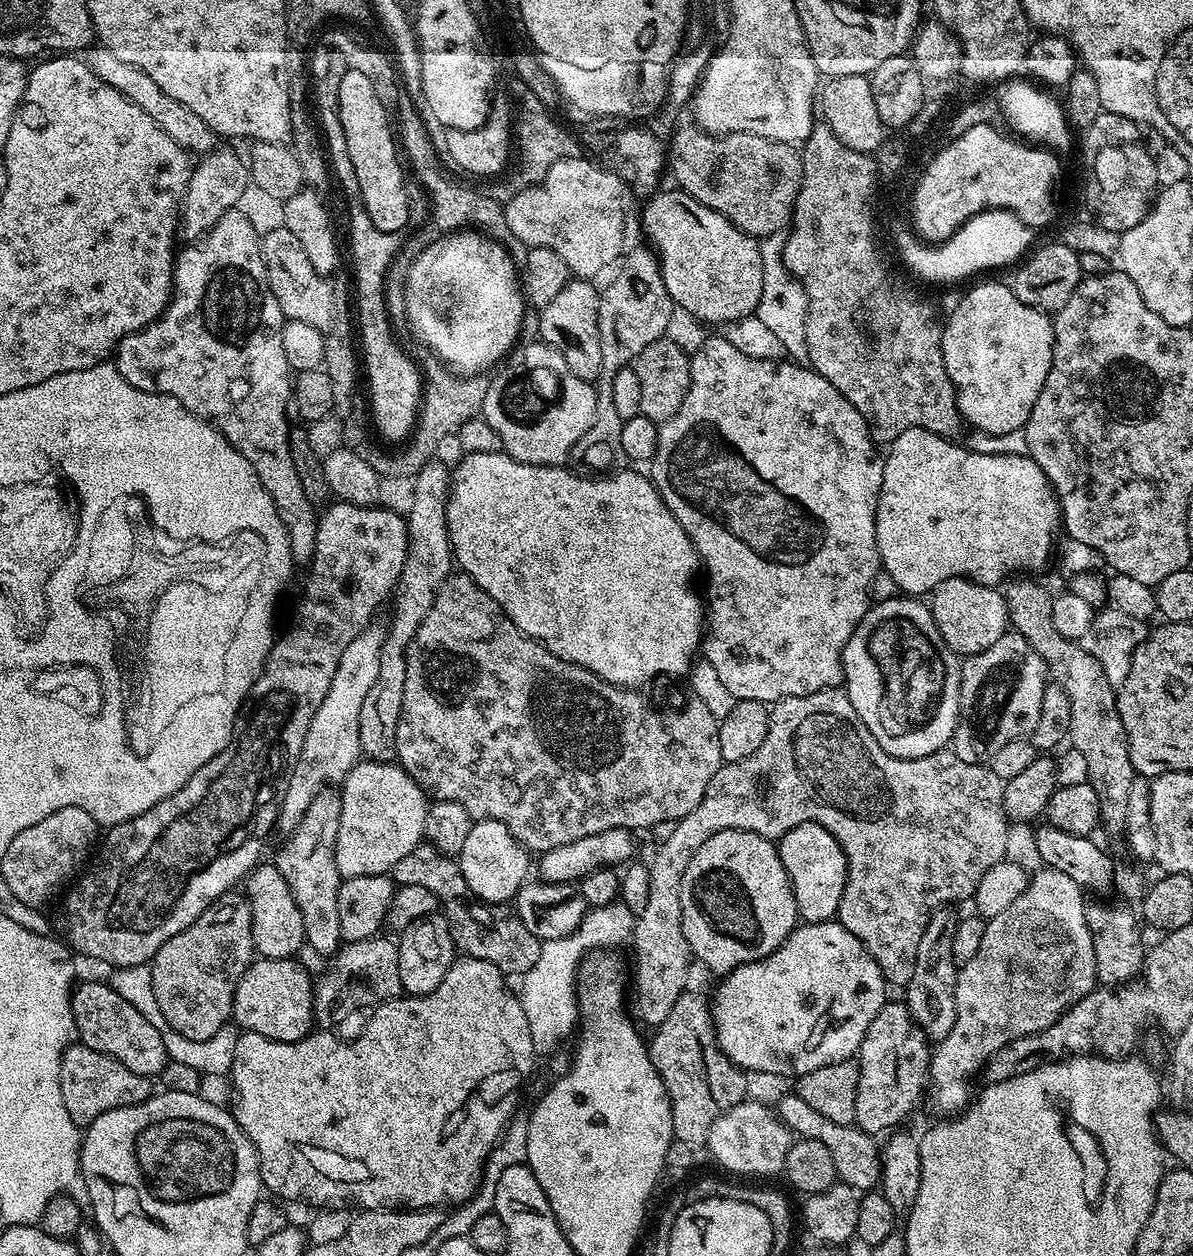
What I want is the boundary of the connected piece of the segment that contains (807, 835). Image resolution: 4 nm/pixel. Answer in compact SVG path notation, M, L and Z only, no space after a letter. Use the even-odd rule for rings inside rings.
M806 822L802 826L794 826L785 836L781 836L778 847L782 866L792 883L799 919L806 924L821 924L833 919L839 913L841 904L845 903L844 887L848 881L848 859L844 856L842 846L836 841L834 834L820 824Z

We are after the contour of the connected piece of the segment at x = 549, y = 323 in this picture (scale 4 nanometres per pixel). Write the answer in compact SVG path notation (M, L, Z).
M584 278L569 279L568 285L558 293L558 298L546 307L539 309L540 336L539 339L558 349L562 358L566 358L566 366L578 378L589 382L595 381L602 370L602 346L598 334L598 306L600 292L595 283Z

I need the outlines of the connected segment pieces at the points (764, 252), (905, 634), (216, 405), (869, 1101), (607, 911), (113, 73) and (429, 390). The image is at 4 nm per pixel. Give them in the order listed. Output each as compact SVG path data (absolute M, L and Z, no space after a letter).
M780 229L770 236L763 236L759 239L759 253L762 256L763 292L754 314L760 322L765 323L773 331L774 336L781 342L785 353L795 363L804 364L808 361L806 314L809 312L809 299L806 298L804 287L784 264L787 241L788 234L785 229Z
M923 599L881 600L869 607L850 642L846 642L842 687L854 710L858 710L858 718L862 718L870 734L878 738L882 750L903 760L913 760L947 749L956 734L960 717L961 663L961 657L946 646L932 617L932 609Z
M235 207L223 213L218 218L218 222L203 237L184 246L186 248L181 247L179 249L176 266L172 273L172 299L169 300L166 310L152 324L148 324L142 330L123 336L116 347L114 363L118 374L122 374L122 378L126 378L126 382L130 382L130 386L134 386L138 390L160 392L164 396L178 398L178 402L182 402L182 406L186 410L190 410L200 419L208 421L209 424L214 424L217 433L223 436L235 451L240 453L241 460L250 462L250 466L254 466L254 474L258 474L258 482L262 482L264 492L270 494L272 507L278 510L278 518L282 518L282 526L286 530L286 538L292 551L293 565L306 566L312 561L314 542L318 538L318 526L316 525L318 512L310 502L310 498L306 498L306 493L302 491L302 478L298 478L297 472L294 471L294 458L290 458L288 408L290 412L290 393L294 388L294 380L290 375L290 369L286 362L286 350L282 350L282 330L286 319L278 306L278 299L274 298L274 294L268 285L268 271L264 268L261 233L260 236L256 233L251 218L240 211L239 207Z
M907 1003L882 1005L860 1043L858 1102L854 1102L856 1127L873 1134L899 1129L903 1125L900 1123L915 1110L920 1095L925 1095L929 1059L930 1041L918 1022L914 1022Z
M623 902L607 904L601 908L593 908L589 911L587 918L582 922L582 926L574 934L566 938L554 938L541 943L538 962L529 972L523 973L524 980L518 988L520 1005L522 1010L526 1010L526 1023L530 1025L530 1042L534 1042L536 1056L548 1056L560 1042L568 1035L573 1035L574 1029L578 1024L578 973L582 961L589 954L597 950L611 949L611 944L620 944L629 939L632 935L632 925L634 923L634 913L628 909Z
M89 46L83 49L82 59L86 66L90 66L90 70L94 70L97 78L102 78L102 82L106 82L106 86L114 86L114 90L130 98L130 102L134 102L138 110L146 110L146 114L150 114L150 119L158 126L162 126L162 130L166 130L166 134L170 134L170 138L174 138L178 146L182 146L192 154L209 153L217 147L218 137L210 130L210 126L206 126L206 122L202 122L198 114L186 110L182 102L170 98L170 94L165 94L146 73L138 70L138 66L130 66L130 62L121 62L114 54L110 54L110 50L99 46Z
M431 359L422 364L422 407L415 429L404 446L408 448L401 447L396 450L401 450L401 452L388 456L387 450L389 451L389 449L387 447L384 447L385 449L375 448L371 444L372 440L368 432L362 436L352 436L352 432L348 432L348 443L344 447L349 448L354 454L358 454L358 458L363 458L369 466L374 466L374 470L381 477L415 477L416 473L422 470L422 466L437 455L436 447L448 435L451 437L456 434L464 423L481 415L489 377L484 374L457 374L445 367L439 359Z

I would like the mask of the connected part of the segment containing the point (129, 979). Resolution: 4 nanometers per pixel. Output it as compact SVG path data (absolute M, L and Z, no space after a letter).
M140 964L116 968L112 974L108 978L108 983L114 990L118 991L118 994L122 995L122 998L125 998L126 1002L129 1002L130 1006L134 1006L162 1034L162 1040L166 1043L169 1059L185 1063L186 1066L192 1066L194 1069L198 1069L203 1075L227 1075L231 1071L234 1060L234 1049L237 1045L238 1038L235 1029L232 1031L231 1027L225 1026L222 1030L214 1034L213 1038L203 1039L201 1041L185 1038L170 1026L166 1018L163 1017L162 1010L158 1007L158 1000L154 995L152 970L149 965Z

